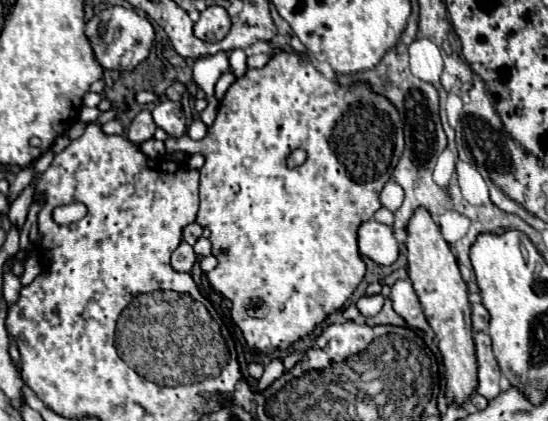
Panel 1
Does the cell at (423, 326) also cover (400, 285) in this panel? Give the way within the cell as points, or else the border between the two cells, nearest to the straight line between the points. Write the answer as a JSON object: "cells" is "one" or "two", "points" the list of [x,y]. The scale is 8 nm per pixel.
{"cells":"one","points":[[412,322]]}

